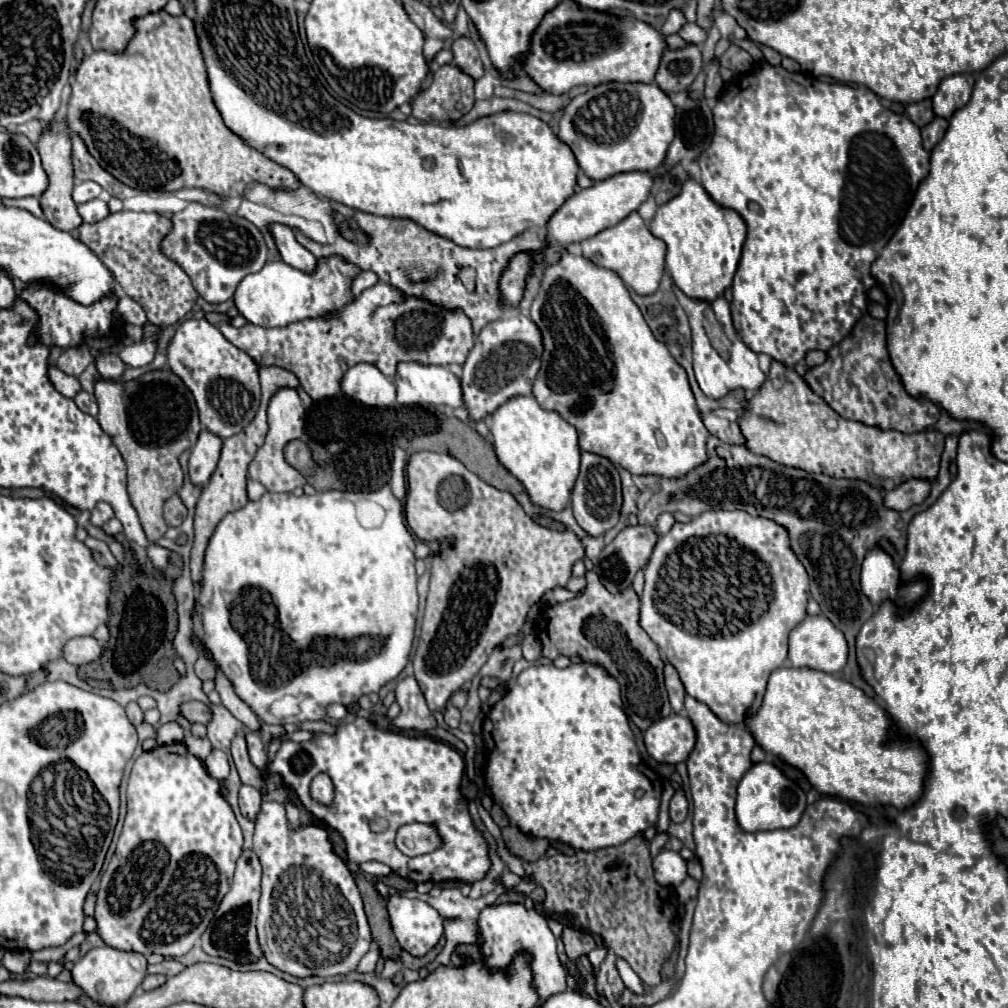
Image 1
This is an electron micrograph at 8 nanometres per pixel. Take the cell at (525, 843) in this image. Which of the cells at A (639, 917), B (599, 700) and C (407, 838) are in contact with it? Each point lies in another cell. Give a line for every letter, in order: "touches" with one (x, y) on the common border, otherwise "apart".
A: touches (535, 859)
B: touches (529, 833)
C: apart

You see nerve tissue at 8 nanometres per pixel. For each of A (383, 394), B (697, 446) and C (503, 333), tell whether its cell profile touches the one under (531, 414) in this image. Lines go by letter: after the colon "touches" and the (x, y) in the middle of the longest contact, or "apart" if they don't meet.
A: apart
B: touches (561, 417)
C: touches (508, 399)

